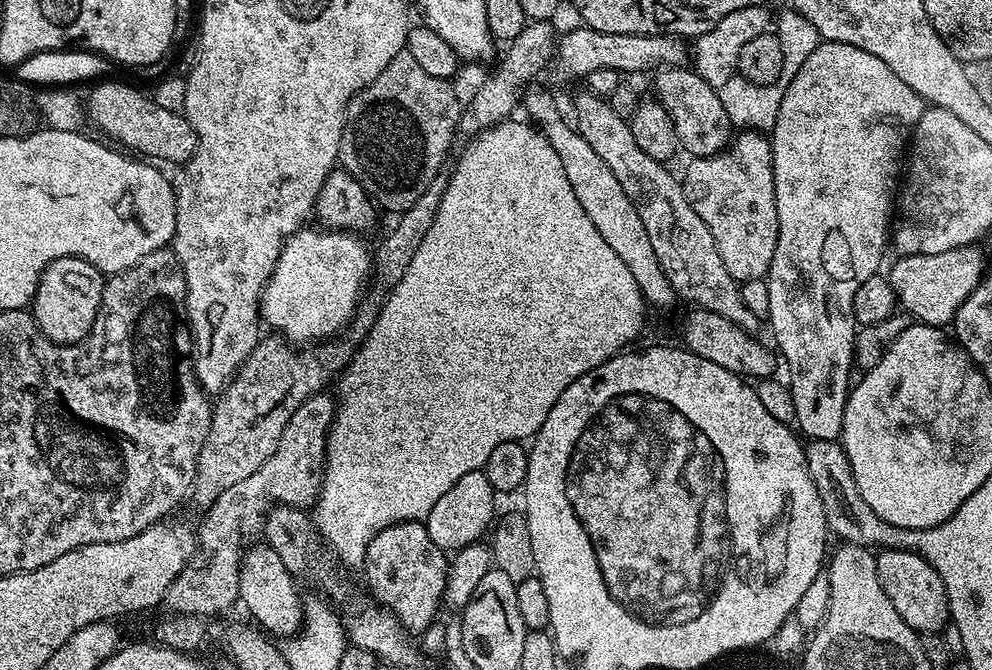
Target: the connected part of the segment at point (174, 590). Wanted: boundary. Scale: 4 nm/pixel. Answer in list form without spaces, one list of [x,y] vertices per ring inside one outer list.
[[[327,391],[315,392],[294,414],[290,414],[290,422],[286,422],[286,430],[282,430],[282,438],[278,442],[278,450],[250,474],[250,478],[242,478],[242,482],[234,482],[234,486],[222,490],[216,501],[203,513],[204,521],[195,529],[196,546],[188,565],[178,574],[178,578],[170,586],[166,597],[167,611],[181,616],[216,616],[224,612],[233,603],[239,601],[238,578],[240,577],[240,557],[245,547],[244,535],[259,537],[264,530],[264,518],[273,505],[287,506],[297,510],[307,509],[315,505],[316,496],[324,484],[324,455],[328,445],[328,432],[332,428],[332,419],[336,417],[337,401],[328,397]]]

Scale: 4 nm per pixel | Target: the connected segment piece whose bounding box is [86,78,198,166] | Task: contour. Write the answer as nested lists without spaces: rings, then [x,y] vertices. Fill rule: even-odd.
[[[112,79],[97,83],[97,88],[89,94],[88,100],[86,98],[87,123],[90,122],[98,131],[105,132],[109,141],[121,140],[125,149],[133,148],[128,150],[149,161],[165,160],[166,163],[177,166],[187,164],[198,146],[198,138],[187,118],[174,110],[162,110],[162,106],[155,104],[147,91],[139,92],[132,84]]]

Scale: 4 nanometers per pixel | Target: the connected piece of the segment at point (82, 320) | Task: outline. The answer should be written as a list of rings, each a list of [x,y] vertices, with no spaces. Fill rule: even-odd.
[[[67,256],[50,262],[50,266],[46,266],[46,270],[38,282],[36,297],[30,305],[31,314],[38,322],[40,332],[46,334],[46,338],[50,338],[59,344],[77,344],[79,340],[86,338],[86,334],[94,326],[96,315],[100,309],[104,281],[105,277],[93,264],[77,256]]]

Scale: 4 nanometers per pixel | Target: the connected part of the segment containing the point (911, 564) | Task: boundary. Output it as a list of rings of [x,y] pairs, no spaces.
[[[885,548],[875,553],[878,582],[882,590],[886,590],[886,598],[894,602],[894,610],[902,614],[902,622],[910,626],[918,634],[926,632],[943,633],[944,627],[950,622],[948,615],[948,595],[946,586],[930,566],[925,556],[916,552],[908,552],[904,548]]]

